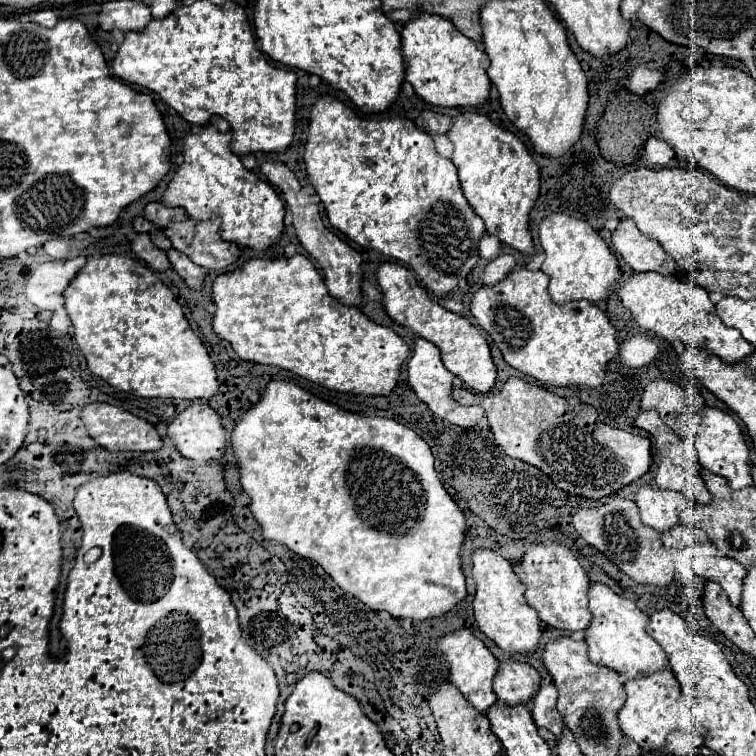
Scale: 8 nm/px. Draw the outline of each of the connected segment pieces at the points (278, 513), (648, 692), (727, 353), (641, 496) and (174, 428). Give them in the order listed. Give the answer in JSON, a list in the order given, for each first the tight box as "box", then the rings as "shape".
[{"box":[231,380,467,620],"shape":[[[269,380],[263,394],[251,408],[247,408],[239,420],[235,422],[231,430],[231,448],[237,458],[239,474],[241,474],[241,486],[245,494],[251,498],[251,512],[255,520],[261,524],[263,536],[267,540],[275,540],[295,554],[315,560],[323,566],[323,570],[349,594],[357,596],[363,604],[367,604],[373,610],[385,610],[393,618],[411,618],[411,620],[427,620],[441,616],[449,612],[457,602],[461,602],[467,594],[465,590],[465,576],[461,572],[461,558],[459,550],[465,538],[465,516],[459,510],[459,506],[453,502],[453,498],[447,494],[443,484],[437,478],[437,472],[433,468],[433,454],[427,442],[417,436],[411,428],[379,416],[365,416],[363,412],[349,412],[343,410],[293,382],[285,380]]]},{"box":[619,668,701,750],"shape":[[[669,668],[651,672],[645,676],[625,678],[625,692],[627,692],[627,700],[619,710],[619,724],[621,724],[623,734],[633,738],[643,750],[665,746],[667,734],[673,730],[699,732],[695,722],[701,718],[695,712],[691,712],[687,700],[683,698],[683,688]]]},{"box":[617,272,753,364],"shape":[[[635,272],[633,276],[629,276],[619,284],[617,296],[623,302],[623,306],[631,310],[633,318],[641,328],[651,330],[669,342],[681,340],[691,346],[703,344],[703,348],[707,348],[727,364],[739,362],[753,352],[753,346],[745,342],[737,330],[729,330],[719,320],[719,316],[715,314],[715,304],[709,300],[705,288],[681,282],[673,274]]]},{"box":[635,484,691,532],"shape":[[[647,484],[635,492],[635,504],[641,512],[641,520],[647,526],[665,532],[679,524],[679,512],[685,510],[685,506],[689,506],[691,502],[681,492],[661,490]]]},{"box":[167,402,225,464],"shape":[[[193,402],[167,422],[167,438],[181,456],[199,464],[219,460],[225,450],[225,428],[221,418],[209,404],[201,402]]]}]

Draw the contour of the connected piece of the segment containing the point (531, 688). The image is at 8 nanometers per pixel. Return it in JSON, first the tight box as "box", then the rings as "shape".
{"box":[493,658,541,704],"shape":[[[507,658],[499,660],[499,670],[493,680],[493,688],[501,702],[519,704],[529,702],[535,696],[539,682],[541,676],[531,664]]]}

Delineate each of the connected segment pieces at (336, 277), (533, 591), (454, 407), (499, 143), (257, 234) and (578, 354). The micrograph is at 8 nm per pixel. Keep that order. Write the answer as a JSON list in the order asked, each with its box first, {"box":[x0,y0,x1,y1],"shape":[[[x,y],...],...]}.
[{"box":[261,160,361,306],"shape":[[[265,160],[261,164],[261,172],[267,176],[267,180],[279,188],[285,206],[291,210],[293,214],[293,226],[297,232],[299,242],[303,244],[303,248],[309,252],[311,258],[317,260],[317,264],[323,268],[325,274],[325,284],[327,290],[331,292],[331,296],[339,298],[343,304],[353,304],[357,306],[361,302],[361,256],[357,250],[353,250],[347,242],[343,242],[341,238],[337,238],[335,234],[331,234],[331,230],[327,230],[321,222],[321,214],[317,204],[309,204],[309,194],[301,192],[301,184],[297,180],[297,176],[287,168],[287,164],[283,162],[273,162],[273,160]]]},{"box":[515,542,591,630],"shape":[[[533,542],[525,548],[521,562],[515,564],[517,576],[521,584],[527,588],[525,598],[529,606],[533,606],[547,626],[561,630],[585,630],[591,620],[591,612],[587,608],[587,588],[589,578],[583,566],[577,562],[575,554],[569,546],[561,542]]]},{"box":[407,338,483,428],"shape":[[[417,338],[413,344],[413,354],[407,362],[407,382],[411,386],[411,390],[417,394],[417,398],[421,402],[425,402],[433,414],[437,414],[439,418],[461,426],[461,428],[471,428],[479,422],[479,418],[483,416],[483,408],[481,406],[463,406],[457,400],[453,400],[451,390],[453,390],[453,374],[443,366],[441,356],[439,356],[439,348],[423,338]]]},{"box":[447,112,539,254],"shape":[[[461,112],[453,118],[447,134],[453,144],[451,162],[459,170],[459,182],[467,202],[483,218],[487,234],[497,236],[511,248],[531,254],[529,210],[539,196],[539,166],[527,146],[509,130],[479,112]]]},{"box":[163,116,285,250],"shape":[[[211,116],[207,126],[201,126],[199,132],[189,132],[183,138],[183,164],[175,170],[171,176],[165,192],[163,192],[163,204],[165,206],[181,206],[187,210],[187,214],[195,220],[207,220],[211,212],[221,216],[221,228],[219,234],[227,242],[243,244],[255,250],[267,250],[273,242],[283,232],[283,216],[285,216],[285,206],[275,192],[275,188],[267,182],[263,182],[255,172],[247,170],[239,156],[231,152],[229,148],[231,142],[231,128],[221,116]]]},{"box":[471,268,619,386],"shape":[[[513,268],[505,280],[493,286],[481,286],[471,298],[471,314],[479,326],[491,336],[501,350],[507,364],[537,378],[547,386],[599,386],[605,376],[605,364],[619,352],[615,328],[605,310],[589,300],[575,300],[569,304],[555,304],[547,294],[547,276],[541,270]]]}]

